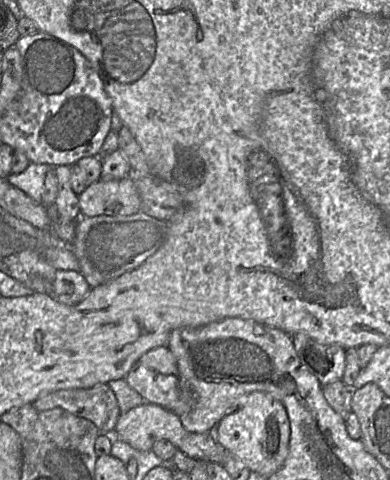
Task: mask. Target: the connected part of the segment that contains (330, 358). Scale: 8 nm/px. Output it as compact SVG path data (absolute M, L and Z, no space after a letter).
M305 334L291 337L301 364L318 379L322 387L342 380L346 362L344 348L319 344Z

